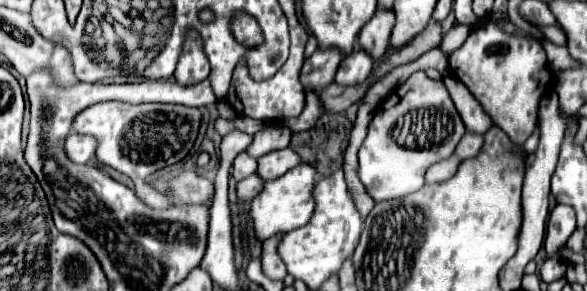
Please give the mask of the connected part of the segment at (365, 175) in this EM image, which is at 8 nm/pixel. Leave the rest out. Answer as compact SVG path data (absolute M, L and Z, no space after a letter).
M416 72L402 86L398 86L392 94L388 94L388 98L380 104L378 112L374 114L370 128L368 128L368 136L358 152L358 160L360 160L358 178L374 202L402 198L406 194L412 194L424 186L424 174L432 164L452 156L452 152L454 152L456 144L460 142L460 138L464 136L464 132L466 132L466 128L448 96L448 90L444 88L444 84L428 78L424 72Z

